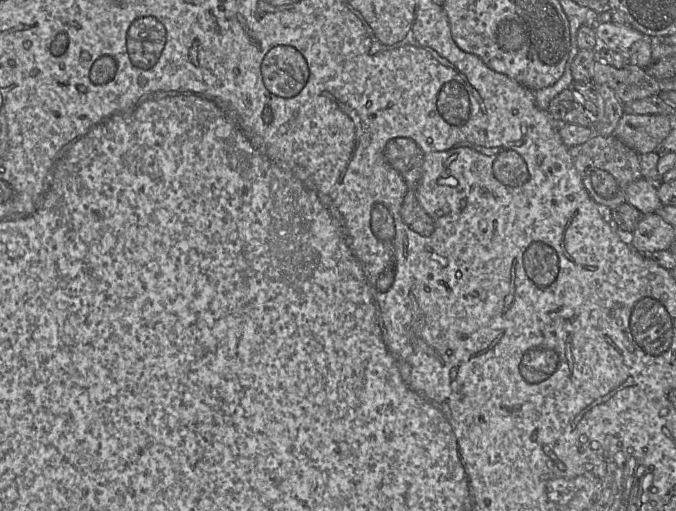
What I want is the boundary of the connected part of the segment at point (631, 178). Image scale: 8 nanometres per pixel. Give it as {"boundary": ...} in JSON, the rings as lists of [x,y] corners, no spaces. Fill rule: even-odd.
{"boundary":[[[592,135],[587,142],[568,150],[589,196],[602,208],[614,209],[625,203],[628,186],[642,177],[640,155],[625,146],[614,135]]]}

